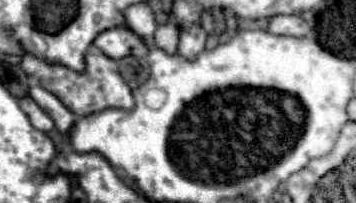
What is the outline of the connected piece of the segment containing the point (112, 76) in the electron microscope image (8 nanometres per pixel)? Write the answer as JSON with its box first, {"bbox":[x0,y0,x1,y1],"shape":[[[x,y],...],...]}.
{"bbox":[21,47,133,117],"shape":[[[93,47],[87,51],[85,59],[87,59],[85,73],[75,73],[63,65],[47,65],[45,61],[41,61],[33,55],[25,55],[21,61],[21,67],[27,75],[35,77],[41,83],[41,87],[55,93],[55,97],[59,97],[59,101],[63,101],[63,105],[67,105],[67,109],[71,109],[77,117],[85,117],[85,115],[103,111],[107,107],[131,109],[133,107],[133,95],[131,95],[129,85],[123,81],[121,73],[119,73],[117,61],[113,61],[111,57],[103,55],[97,49],[93,51]]]}

